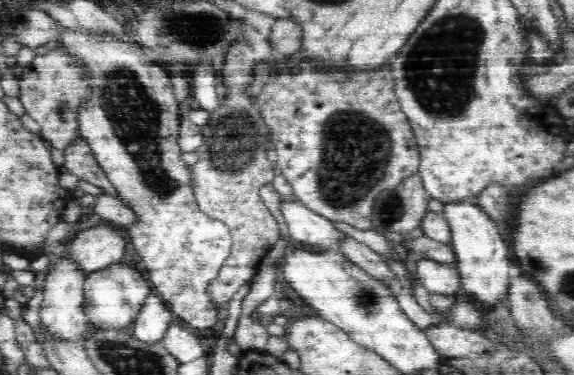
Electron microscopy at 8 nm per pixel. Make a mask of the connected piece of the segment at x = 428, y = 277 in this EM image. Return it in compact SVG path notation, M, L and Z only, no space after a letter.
M430 258L417 261L416 279L429 293L456 298L463 296L455 264L442 263Z

